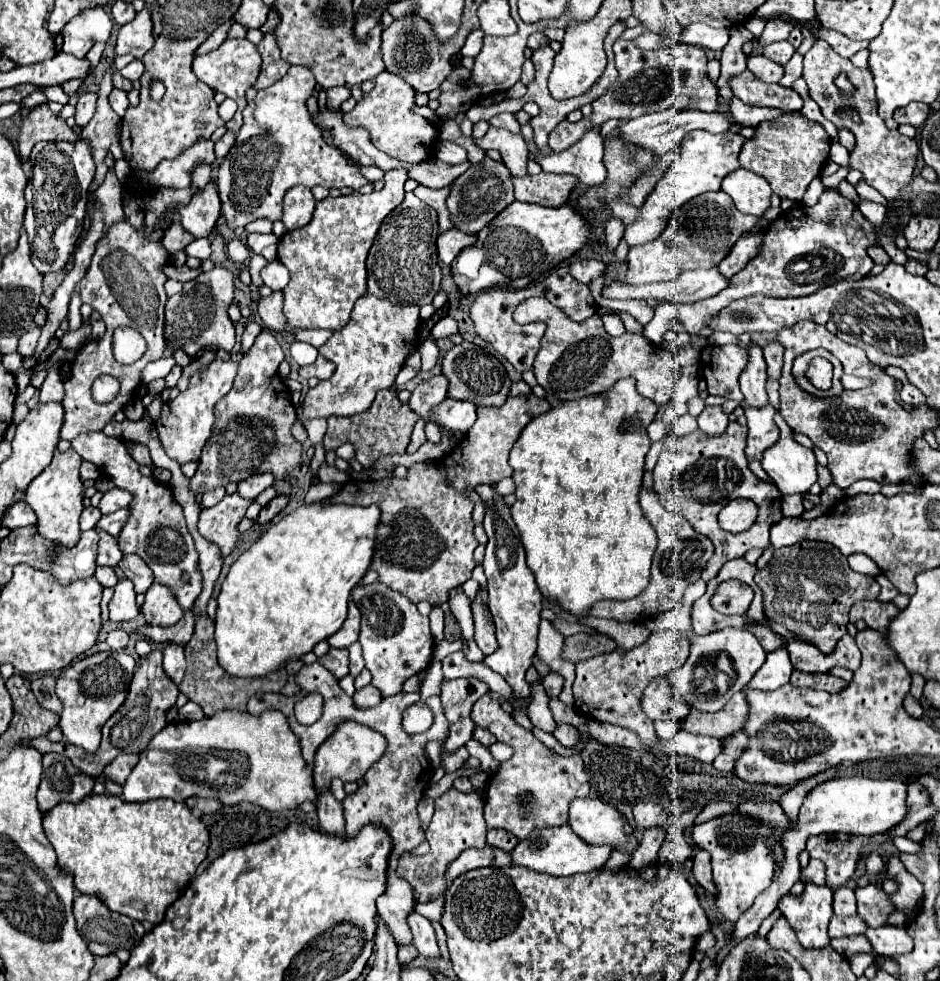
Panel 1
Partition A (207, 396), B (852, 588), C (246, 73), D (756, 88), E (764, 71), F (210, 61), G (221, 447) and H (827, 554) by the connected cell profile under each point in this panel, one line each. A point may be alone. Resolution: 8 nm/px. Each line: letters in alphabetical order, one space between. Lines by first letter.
A
B H
C F
D
E
G

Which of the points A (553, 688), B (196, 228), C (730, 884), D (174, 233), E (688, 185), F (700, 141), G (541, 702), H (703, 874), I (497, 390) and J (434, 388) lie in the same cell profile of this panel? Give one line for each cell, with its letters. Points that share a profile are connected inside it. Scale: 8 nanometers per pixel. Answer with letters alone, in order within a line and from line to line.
A
B
C
D
E F
G
H
I
J

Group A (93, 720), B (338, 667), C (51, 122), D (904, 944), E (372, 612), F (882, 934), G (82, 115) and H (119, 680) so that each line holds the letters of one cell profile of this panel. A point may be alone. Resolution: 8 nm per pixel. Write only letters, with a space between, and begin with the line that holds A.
A H
B
C
D F
E
G

